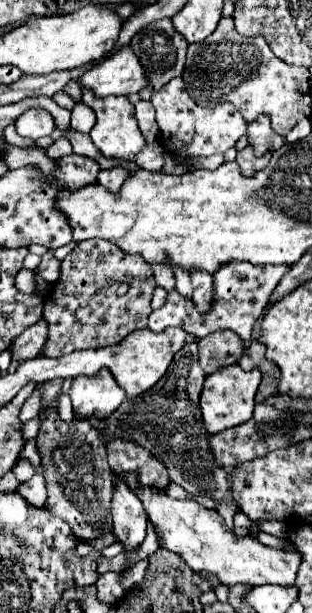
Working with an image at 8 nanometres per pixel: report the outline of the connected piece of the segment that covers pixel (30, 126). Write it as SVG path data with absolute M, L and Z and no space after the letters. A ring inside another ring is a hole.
M32 107L28 111L24 111L18 119L16 119L16 131L22 137L30 137L30 139L40 139L46 137L54 131L54 119L46 109L40 107Z

